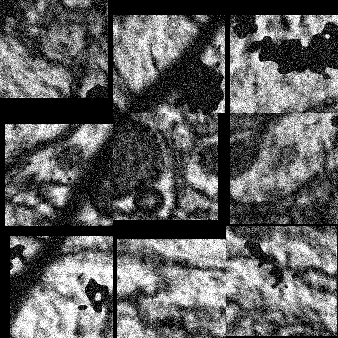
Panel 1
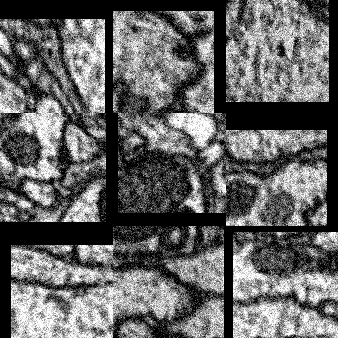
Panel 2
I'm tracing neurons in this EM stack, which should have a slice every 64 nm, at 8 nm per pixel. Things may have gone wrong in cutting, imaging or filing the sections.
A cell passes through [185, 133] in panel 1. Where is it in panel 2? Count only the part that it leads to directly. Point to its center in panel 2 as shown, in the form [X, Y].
[210, 155]

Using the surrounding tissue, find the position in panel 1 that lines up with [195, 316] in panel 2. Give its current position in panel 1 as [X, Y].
[185, 285]

